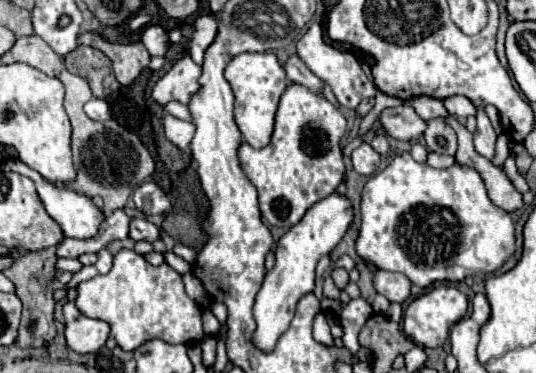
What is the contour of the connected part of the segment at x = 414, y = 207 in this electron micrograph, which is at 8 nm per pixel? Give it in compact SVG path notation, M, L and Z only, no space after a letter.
M403 152L363 186L361 228L355 248L365 262L373 262L379 270L401 272L413 284L427 288L433 282L463 281L477 272L490 274L499 270L515 254L515 224L505 210L489 200L477 170L457 162L451 168L437 170L427 162L415 162L409 152Z

